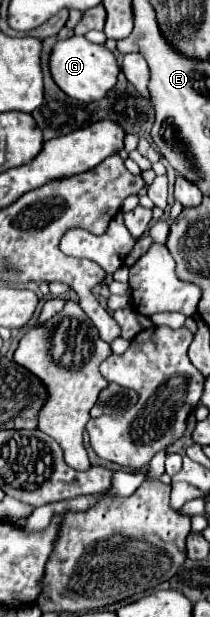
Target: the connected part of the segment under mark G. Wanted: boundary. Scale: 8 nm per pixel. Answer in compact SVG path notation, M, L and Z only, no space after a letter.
M71 37L65 41L55 43L49 55L49 69L51 77L57 87L77 101L99 101L111 91L117 83L117 61L113 53L109 53L103 45L93 45L85 37Z

